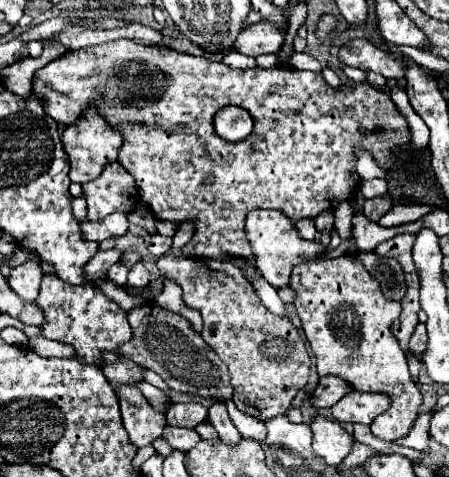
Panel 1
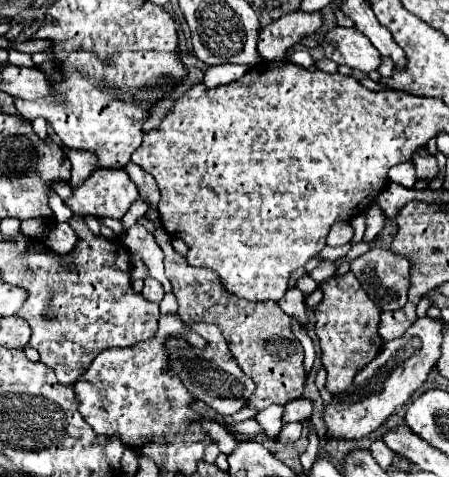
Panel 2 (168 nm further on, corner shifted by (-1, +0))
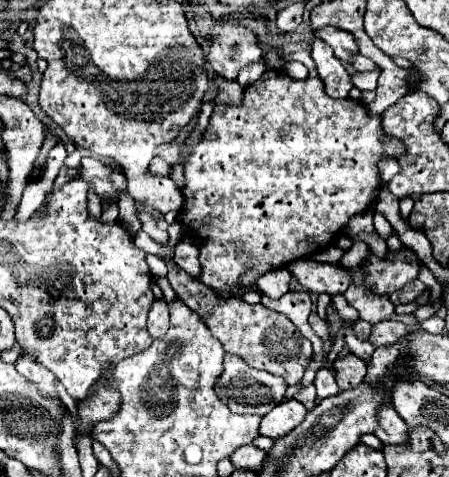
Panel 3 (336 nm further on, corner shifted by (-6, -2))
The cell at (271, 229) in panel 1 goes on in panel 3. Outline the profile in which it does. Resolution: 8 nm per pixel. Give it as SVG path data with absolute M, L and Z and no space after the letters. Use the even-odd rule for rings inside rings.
M324 367L318 371L314 385L316 385L316 391L318 391L318 399L326 399L326 397L332 397L332 395L340 393L334 375Z

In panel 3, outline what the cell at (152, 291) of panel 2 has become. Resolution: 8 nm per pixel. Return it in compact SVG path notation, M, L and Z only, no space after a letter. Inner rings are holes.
M154 299L154 305L148 313L148 333L152 339L158 339L168 331L168 305L164 299Z

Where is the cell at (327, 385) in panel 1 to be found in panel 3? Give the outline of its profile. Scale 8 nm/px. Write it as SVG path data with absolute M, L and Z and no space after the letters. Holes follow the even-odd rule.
M288 399L276 405L268 415L262 417L260 435L270 437L270 439L284 437L288 431L296 427L296 423L300 423L304 413L306 413L306 407L296 399Z

